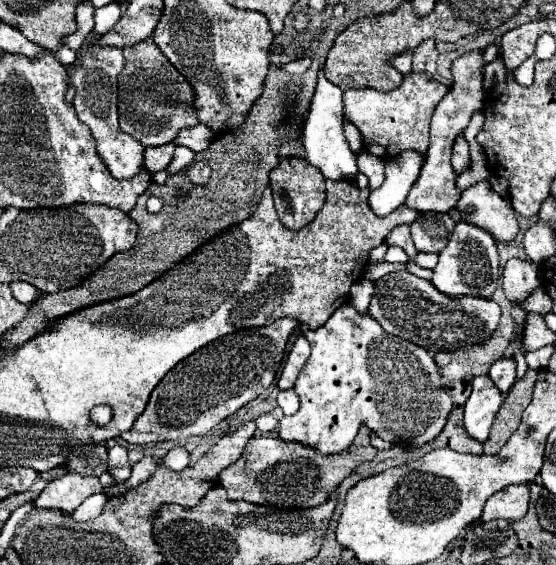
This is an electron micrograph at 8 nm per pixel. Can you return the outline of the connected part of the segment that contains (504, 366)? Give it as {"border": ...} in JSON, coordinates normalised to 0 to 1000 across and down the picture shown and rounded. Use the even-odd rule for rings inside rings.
{"border":[[[924,634],[892,637],[892,644],[885,644],[885,651],[881,651],[881,669],[892,676],[896,690],[903,697],[910,697],[917,690],[917,683],[928,676],[928,641],[924,641]]]}

